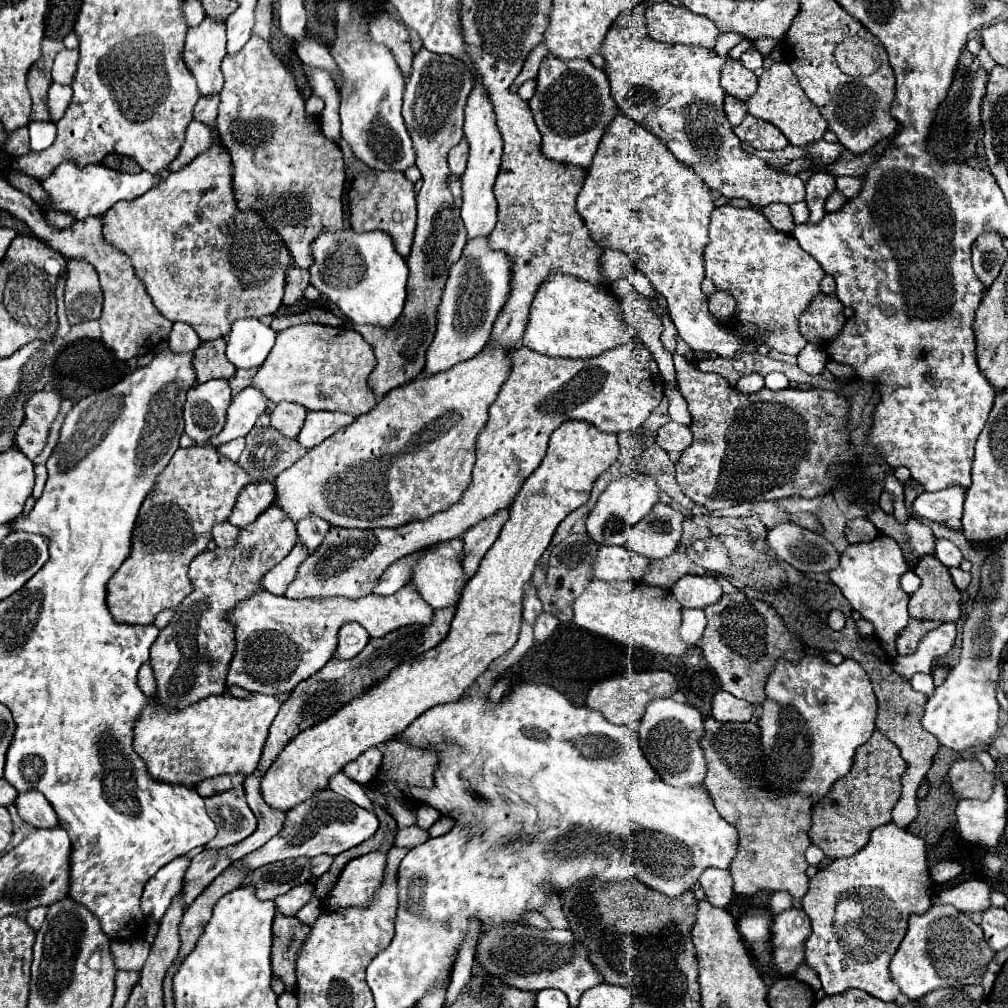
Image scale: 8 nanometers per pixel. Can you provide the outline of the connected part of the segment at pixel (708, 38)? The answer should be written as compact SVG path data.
M670 2L654 4L646 10L648 36L664 44L688 44L712 50L720 30L706 16L694 14L684 6Z

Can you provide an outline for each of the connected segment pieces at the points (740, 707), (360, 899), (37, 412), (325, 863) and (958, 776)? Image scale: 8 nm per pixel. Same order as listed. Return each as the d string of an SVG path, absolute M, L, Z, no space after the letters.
M716 692L712 698L712 716L720 722L748 722L754 714L754 706L728 692Z
M370 852L368 856L354 858L338 878L338 884L330 892L328 910L340 912L348 906L366 906L372 900L372 892L382 884L386 868L384 852Z
M36 392L26 404L26 420L18 428L16 446L34 460L46 446L46 438L52 422L60 410L60 396L56 392Z
M316 856L316 858L312 858L312 874L318 878L318 876L322 876L324 872L328 872L328 868L330 868L330 864L332 864L332 856Z
M958 758L950 770L948 780L958 798L988 800L994 788L994 776L988 774L978 760Z

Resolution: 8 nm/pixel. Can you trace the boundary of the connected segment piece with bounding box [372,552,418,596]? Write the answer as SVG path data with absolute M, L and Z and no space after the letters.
M416 552L414 554L408 554L400 560L396 560L386 572L384 576L380 576L380 582L376 584L374 592L376 596L390 596L394 592L398 592L402 586L408 584L410 576L412 576L412 568L414 568L414 562L418 560Z

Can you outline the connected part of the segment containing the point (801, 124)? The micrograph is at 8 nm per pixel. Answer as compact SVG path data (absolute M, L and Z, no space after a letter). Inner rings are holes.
M784 60L772 62L770 68L764 68L762 76L758 78L758 90L756 94L752 94L752 98L748 98L746 106L748 114L774 124L792 146L806 146L810 142L822 140L824 132L828 130L826 120L822 118L818 108L808 100L808 96L796 80L796 74Z

